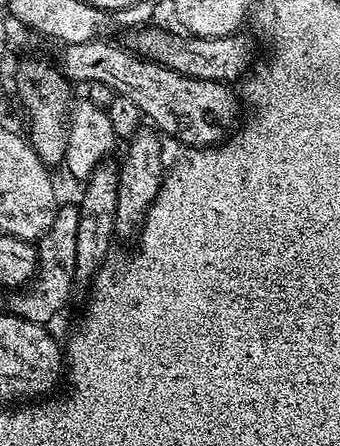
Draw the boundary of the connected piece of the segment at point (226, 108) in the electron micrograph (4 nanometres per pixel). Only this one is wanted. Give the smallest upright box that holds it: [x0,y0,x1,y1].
[127,59,238,147]

